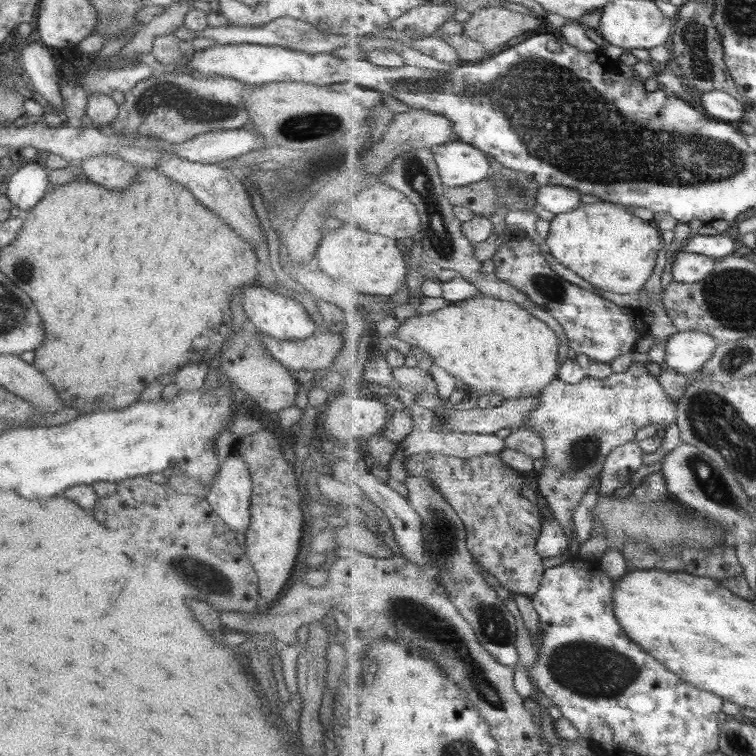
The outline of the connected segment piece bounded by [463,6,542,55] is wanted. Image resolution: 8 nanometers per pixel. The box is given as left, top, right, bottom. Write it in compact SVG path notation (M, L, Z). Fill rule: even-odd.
M488 6L472 14L464 24L464 35L482 43L495 55L508 48L514 38L520 38L540 26L536 14L510 10L504 6Z

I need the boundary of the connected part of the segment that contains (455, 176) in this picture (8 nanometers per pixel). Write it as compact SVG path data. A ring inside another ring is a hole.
M462 140L450 141L436 149L445 186L468 186L486 181L492 172L490 154Z

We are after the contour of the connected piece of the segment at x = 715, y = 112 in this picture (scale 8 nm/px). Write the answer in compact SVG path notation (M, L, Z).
M712 90L702 94L702 105L709 116L720 121L742 121L746 116L746 105L724 90Z

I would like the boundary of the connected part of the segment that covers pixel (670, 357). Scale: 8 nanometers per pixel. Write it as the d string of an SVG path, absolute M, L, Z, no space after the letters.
M680 331L666 343L665 366L694 376L713 358L721 343L708 331Z

